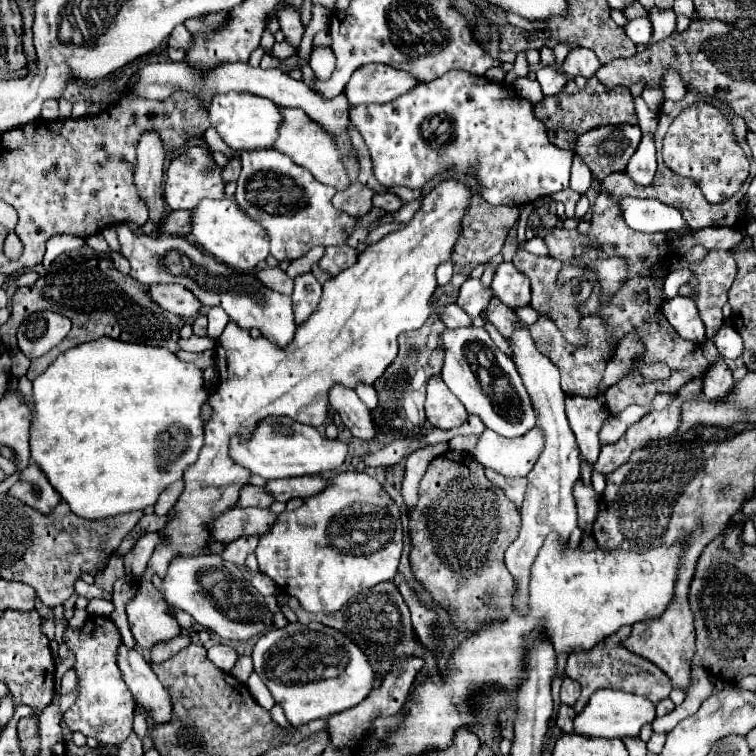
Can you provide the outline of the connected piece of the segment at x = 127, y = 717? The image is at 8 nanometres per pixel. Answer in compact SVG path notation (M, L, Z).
M92 615L86 619L84 627L72 629L66 627L64 643L74 653L74 671L78 677L78 697L74 705L64 713L64 721L72 731L80 731L86 737L94 737L100 745L120 745L132 733L132 719L136 711L134 697L126 687L118 661L116 651L122 645L122 637L118 627L100 615Z

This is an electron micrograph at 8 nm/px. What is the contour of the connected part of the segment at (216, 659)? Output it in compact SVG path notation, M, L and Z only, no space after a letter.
M217 645L208 649L208 657L222 671L229 673L232 671L239 655L230 646Z

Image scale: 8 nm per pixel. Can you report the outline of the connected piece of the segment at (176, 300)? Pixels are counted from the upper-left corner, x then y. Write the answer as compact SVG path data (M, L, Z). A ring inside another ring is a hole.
M152 285L150 295L162 309L180 315L184 319L198 315L202 307L202 303L194 297L194 293L182 285Z

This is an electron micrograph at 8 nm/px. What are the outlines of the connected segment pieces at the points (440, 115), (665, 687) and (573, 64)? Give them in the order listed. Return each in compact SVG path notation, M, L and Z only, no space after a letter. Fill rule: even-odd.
M448 71L446 75L430 81L430 83L420 83L418 87L414 87L410 93L390 101L390 103L384 103L384 105L358 105L358 107L351 107L349 110L349 118L354 127L360 131L360 135L364 137L368 149L370 149L370 155L372 155L372 165L374 165L374 175L376 179L384 185L384 187L394 187L394 185L404 185L404 187L412 187L412 189L418 189L418 187L424 187L430 179L434 179L436 175L442 175L444 171L452 169L456 171L458 175L470 175L478 181L478 195L490 203L490 205L514 205L514 207L522 207L526 203L534 203L536 199L540 197L550 197L562 189L568 187L568 181L570 181L570 165L572 165L572 157L574 153L572 151L562 151L558 149L556 145L552 145L548 141L548 135L546 135L546 127L544 123L534 115L534 105L520 97L518 93L510 93L508 87L502 87L494 81L488 81L486 77L476 77L472 73L466 73L466 71ZM428 119L428 139L422 137L422 123Z
M622 627L616 635L610 635L608 639L604 639L602 643L598 643L592 651L584 651L584 653L572 653L568 657L568 665L566 665L566 675L574 681L580 683L582 687L582 695L580 699L574 703L574 711L582 711L584 705L590 701L590 695L598 689L622 689L626 693L638 693L648 697L652 703L658 703L660 699L666 699L672 691L672 683L668 679L668 675L656 667L652 661L642 659L640 655L634 655L632 651L628 651L626 647L622 647L622 641L628 639L630 635L630 627Z
M576 47L576 49L572 49L572 51L568 53L568 57L564 59L562 71L564 71L566 75L570 75L570 77L582 75L582 77L590 79L590 77L594 77L594 73L598 71L598 67L600 67L600 61L598 61L598 57L594 55L594 51Z

